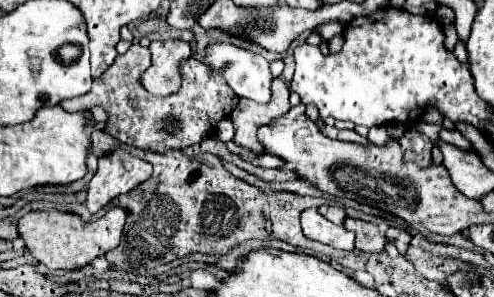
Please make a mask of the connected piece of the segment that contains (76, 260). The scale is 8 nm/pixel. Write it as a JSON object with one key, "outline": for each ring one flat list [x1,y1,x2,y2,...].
{"outline":[[122,208,108,210,96,222,84,224,80,216,48,210,48,212,30,212,18,220,18,236,24,238,26,250,48,270,76,270,90,264,94,258,104,256,120,244,126,212]]}

